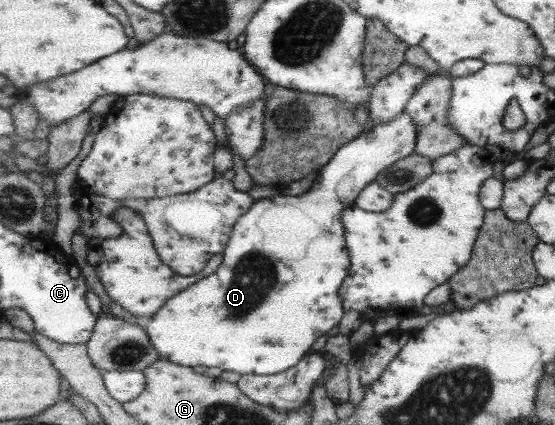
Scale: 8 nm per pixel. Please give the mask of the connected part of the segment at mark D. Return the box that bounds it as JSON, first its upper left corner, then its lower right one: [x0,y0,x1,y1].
[146,112,415,375]

